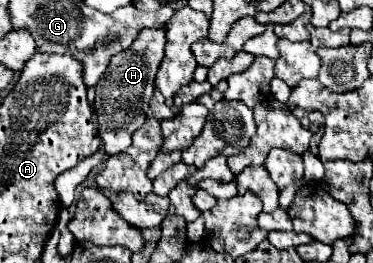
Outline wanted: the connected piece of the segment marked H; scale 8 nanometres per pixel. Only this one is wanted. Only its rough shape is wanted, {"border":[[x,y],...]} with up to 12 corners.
{"border":[[165,27],[143,29],[95,85],[107,155],[145,123]]}

